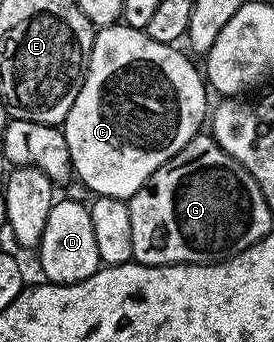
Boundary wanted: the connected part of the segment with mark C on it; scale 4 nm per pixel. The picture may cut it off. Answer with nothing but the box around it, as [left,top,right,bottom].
[63,23,211,199]

